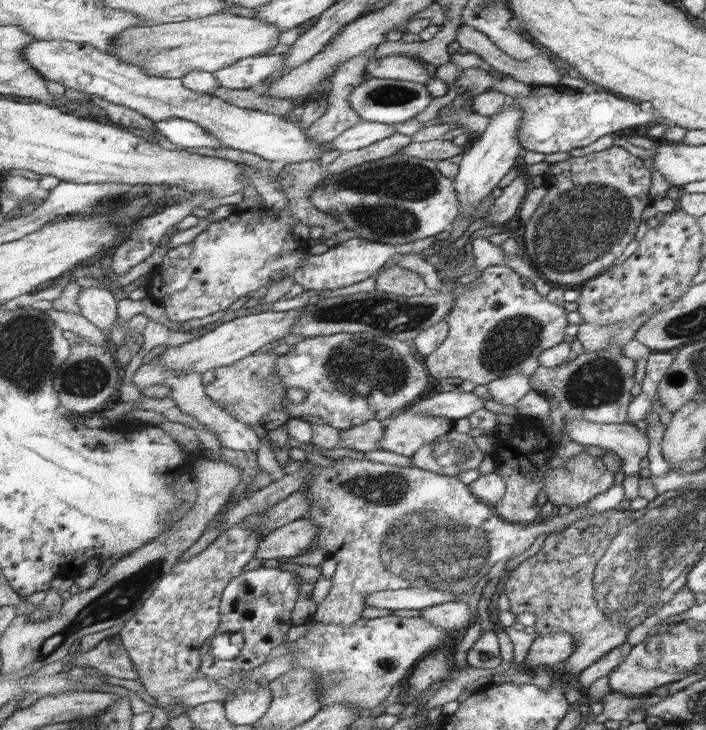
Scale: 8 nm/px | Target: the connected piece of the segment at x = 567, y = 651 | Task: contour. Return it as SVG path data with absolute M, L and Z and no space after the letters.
M567 632L540 635L530 646L528 655L524 658L523 666L529 672L537 666L551 668L559 662L566 661L575 650L576 643L574 643L572 635Z

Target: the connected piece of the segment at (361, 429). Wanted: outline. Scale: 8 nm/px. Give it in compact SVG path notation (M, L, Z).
M367 420L358 426L340 430L339 436L342 438L341 446L365 453L370 450L383 450L383 448L379 448L383 434L382 421Z

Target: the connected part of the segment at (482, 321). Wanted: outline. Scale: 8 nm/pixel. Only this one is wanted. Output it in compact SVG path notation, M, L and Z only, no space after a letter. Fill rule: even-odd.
M508 265L487 266L481 272L475 287L470 288L464 280L451 292L455 292L454 306L445 319L449 324L449 333L438 350L422 358L428 372L438 379L462 378L482 386L491 383L492 380L503 379L505 376L516 374L530 376L540 367L538 356L544 350L564 342L566 338L564 334L564 328L568 326L566 310L562 306L548 302L538 292L534 292L534 286L526 288L520 282L520 274Z

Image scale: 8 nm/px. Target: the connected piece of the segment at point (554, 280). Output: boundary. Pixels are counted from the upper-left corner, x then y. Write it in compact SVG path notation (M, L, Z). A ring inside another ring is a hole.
M612 145L599 152L592 152L578 158L570 157L564 162L551 164L548 172L543 174L546 194L542 202L525 226L524 250L530 266L549 284L558 284L569 289L585 286L600 273L612 268L624 249L636 236L640 236L640 224L644 224L644 208L652 200L652 176L654 169L650 161L628 152L628 148Z

